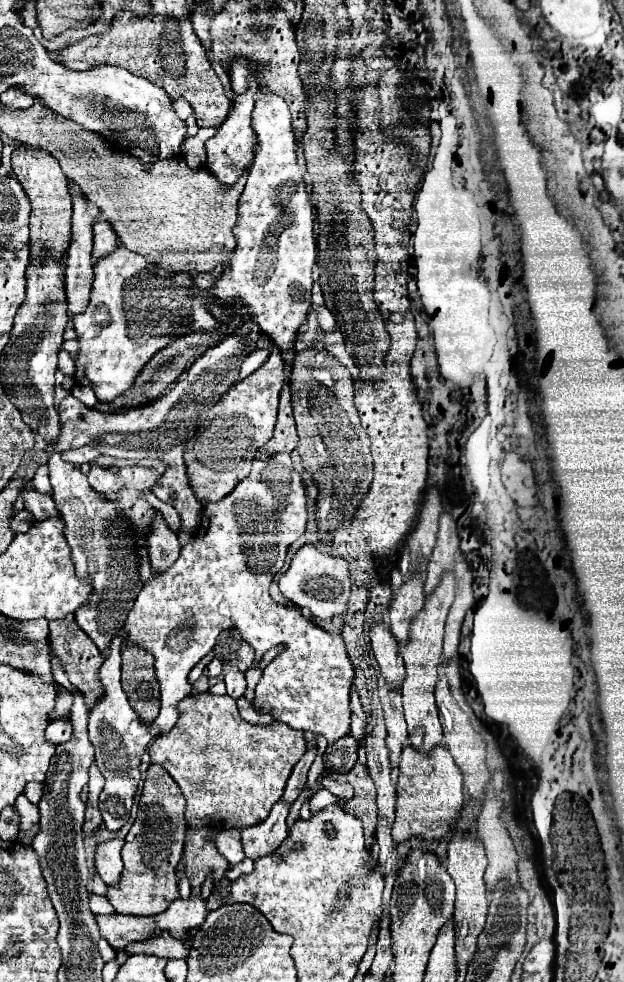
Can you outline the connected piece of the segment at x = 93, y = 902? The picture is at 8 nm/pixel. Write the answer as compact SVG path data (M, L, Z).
M90 894L88 906L90 906L92 912L96 912L96 914L112 914L112 912L114 912L114 908L110 906L110 902L108 902L104 896L98 896L98 894Z

